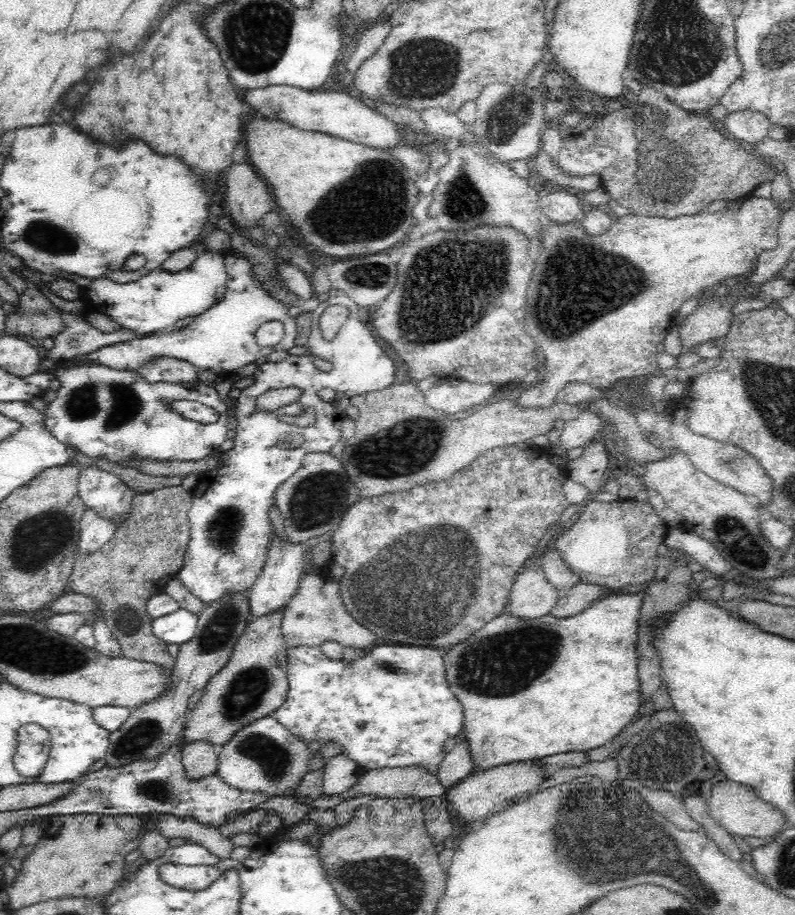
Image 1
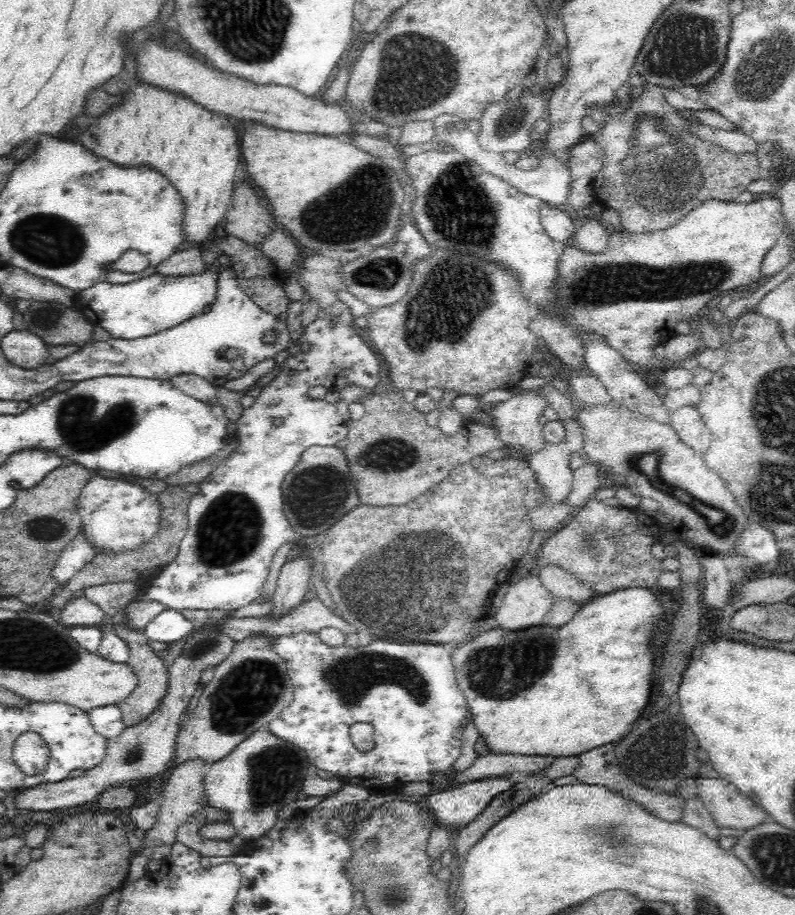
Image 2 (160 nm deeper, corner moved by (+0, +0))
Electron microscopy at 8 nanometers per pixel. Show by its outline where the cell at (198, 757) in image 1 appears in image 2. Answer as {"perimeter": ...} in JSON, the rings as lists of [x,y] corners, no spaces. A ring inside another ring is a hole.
{"perimeter":[[[200,759],[189,760],[178,765],[168,778],[165,787],[160,791],[164,794],[164,804],[160,806],[156,822],[150,830],[146,830],[141,840],[142,848],[150,848],[150,846],[162,846],[168,844],[172,846],[177,841],[177,830],[196,812],[204,810],[204,781],[202,776],[207,765],[202,763]]]}

